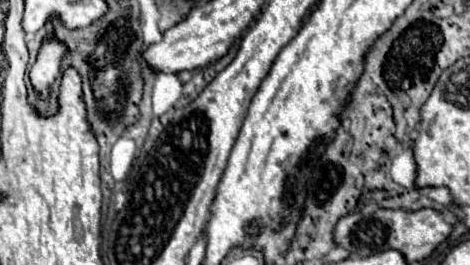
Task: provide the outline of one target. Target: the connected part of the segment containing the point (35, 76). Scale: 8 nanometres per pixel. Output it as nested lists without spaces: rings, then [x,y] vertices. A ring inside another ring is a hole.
[[[55,36],[45,38],[41,42],[37,60],[29,70],[29,80],[31,80],[31,86],[37,92],[39,100],[49,100],[51,86],[61,76],[61,60],[67,52],[69,52],[67,44],[57,40]]]

